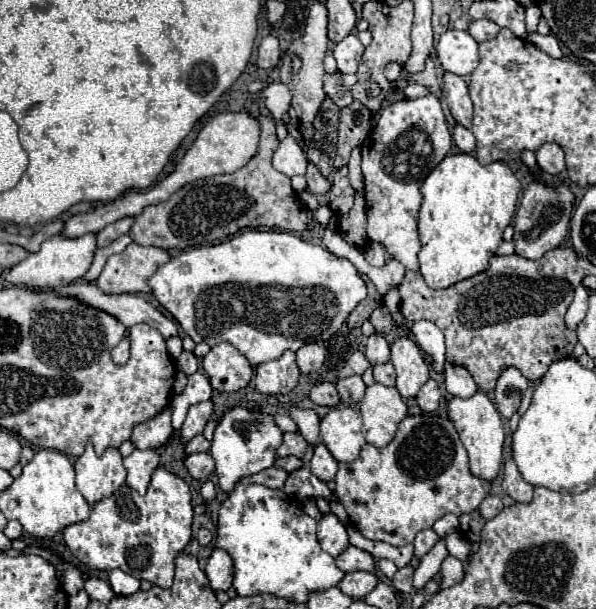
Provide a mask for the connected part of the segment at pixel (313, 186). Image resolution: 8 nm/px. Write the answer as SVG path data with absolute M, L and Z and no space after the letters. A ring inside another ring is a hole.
M308 163L308 171L304 177L308 181L308 191L314 195L324 195L330 189L330 181L322 177L322 173L314 167L314 163Z

